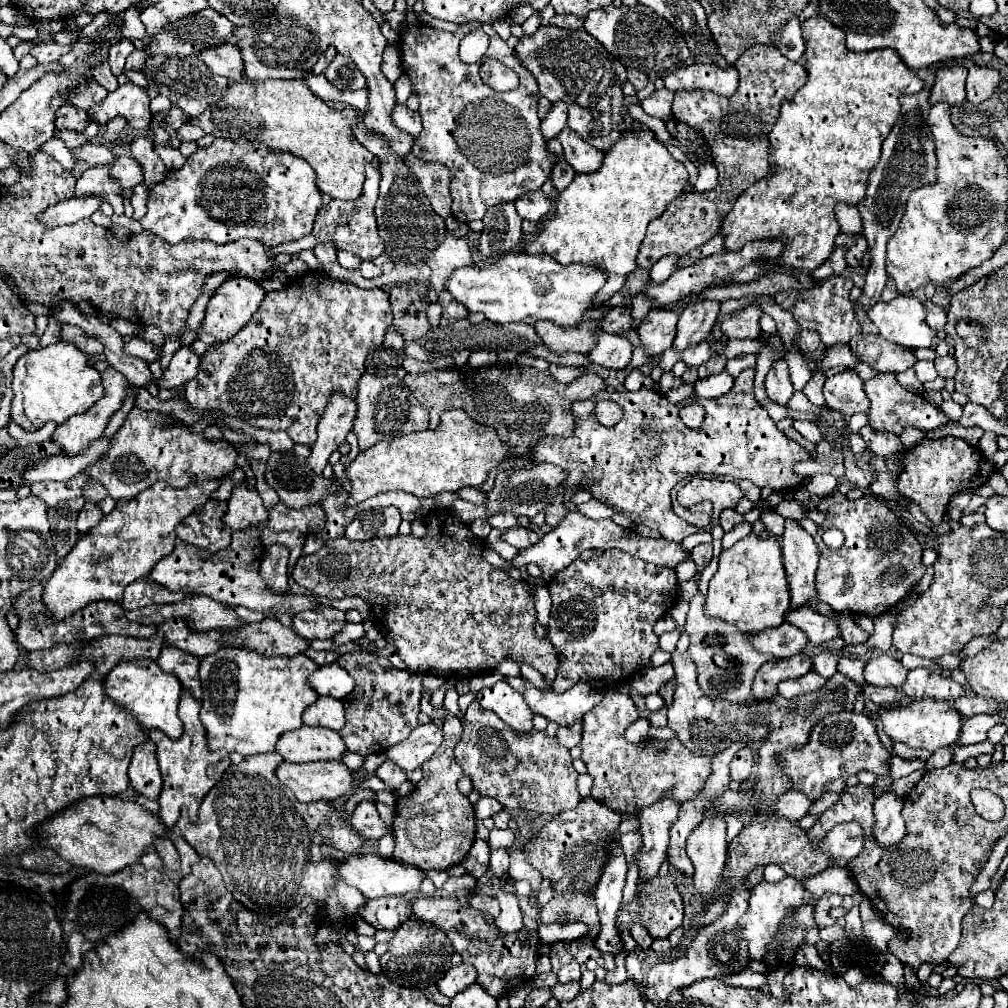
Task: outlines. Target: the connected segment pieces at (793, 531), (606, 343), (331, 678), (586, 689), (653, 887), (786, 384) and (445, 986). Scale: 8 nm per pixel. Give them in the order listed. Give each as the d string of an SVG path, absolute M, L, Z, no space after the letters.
M787 519L781 547L791 589L791 609L815 603L811 599L817 599L815 573L819 555L813 537L805 529L801 529L797 521Z
M603 329L599 331L597 345L589 353L595 365L607 367L607 369L625 369L631 361L631 355L633 355L633 345L627 337L611 335L611 333L605 333Z
M337 663L319 667L313 677L309 677L309 683L319 695L335 699L345 699L353 691L353 677Z
M505 677L505 681L525 697L525 701L533 713L543 715L549 721L555 721L563 727L573 725L589 709L599 705L603 699L603 691L597 691L587 681L579 681L565 693L539 691L523 677Z
M655 877L653 881L637 887L637 897L631 905L619 909L617 927L631 927L631 923L641 921L651 937L665 939L683 921L683 901L673 885L671 877Z
M783 359L771 365L771 371L765 377L765 391L767 391L767 397L779 405L785 405L791 399L793 387L791 387L787 363Z
M459 965L459 967L451 967L445 977L437 983L437 989L441 995L453 999L457 993L461 993L463 989L467 989L469 985L473 985L477 979L477 973L473 967L469 965Z

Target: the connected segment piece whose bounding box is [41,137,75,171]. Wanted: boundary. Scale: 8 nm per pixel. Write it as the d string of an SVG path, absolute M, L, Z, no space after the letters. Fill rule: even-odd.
M49 139L43 147L41 147L45 153L49 153L49 155L53 155L67 171L73 171L73 167L75 167L75 159L71 157L71 153L69 153L69 149L65 147L65 143L61 141L61 139Z

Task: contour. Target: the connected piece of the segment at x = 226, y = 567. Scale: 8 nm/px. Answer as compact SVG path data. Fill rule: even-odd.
M245 529L245 531L235 531L233 541L227 549L221 549L217 553L197 549L195 545L189 543L177 543L173 553L169 557L163 557L149 577L157 581L159 585L165 585L169 591L181 591L185 589L191 595L207 595L213 597L219 603L225 605L243 605L251 611L261 611L261 613L301 613L307 609L313 609L317 603L315 599L307 595L295 595L295 593L271 593L269 585L259 575L259 563L263 557L263 545L257 539L249 539L249 535L259 535L259 529Z

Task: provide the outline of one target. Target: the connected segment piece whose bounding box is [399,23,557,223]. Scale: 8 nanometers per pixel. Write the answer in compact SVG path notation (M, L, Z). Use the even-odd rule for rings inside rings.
M405 23L399 29L401 67L413 83L413 93L419 97L419 115L423 119L423 131L417 137L411 153L421 161L441 163L451 171L449 191L453 197L453 217L461 223L483 219L487 207L515 201L519 195L527 191L541 189L541 185L549 179L553 165L557 163L557 157L547 149L547 141L541 137L539 117L537 117L539 89L535 77L525 67L521 67L513 49L507 47L507 43L491 29L491 25L481 25L491 39L483 59L471 65L463 63L459 59L459 41L471 31L471 27L475 25L463 23L455 33L449 33L449 31L433 29L423 23L419 25ZM485 59L497 59L509 69L513 69L519 75L519 87L515 91L497 93L491 87L483 85L479 77L479 67L485 63Z

